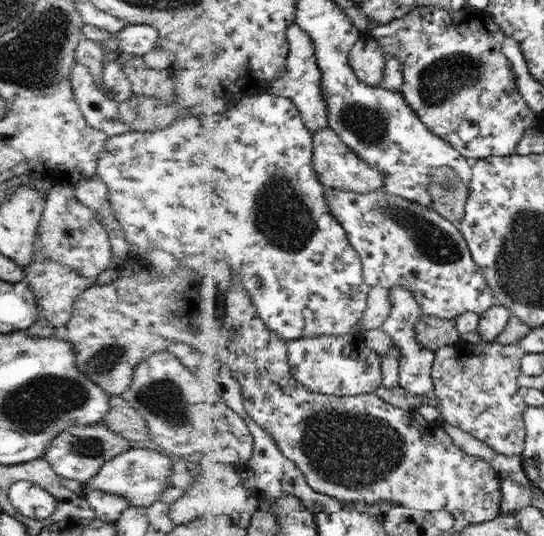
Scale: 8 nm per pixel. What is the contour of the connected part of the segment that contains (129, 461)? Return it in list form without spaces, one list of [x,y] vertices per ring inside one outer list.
[[[136,445],[135,448],[121,452],[104,462],[100,472],[97,472],[87,484],[82,485],[86,489],[98,489],[104,493],[124,497],[132,505],[146,509],[160,498],[162,491],[168,486],[172,474],[172,461],[167,454],[156,452],[154,446]]]

